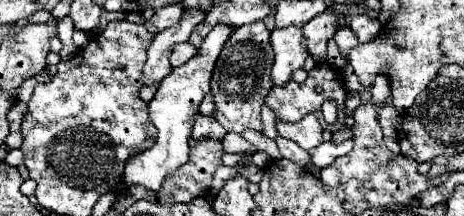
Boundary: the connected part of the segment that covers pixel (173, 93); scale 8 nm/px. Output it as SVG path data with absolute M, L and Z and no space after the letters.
M215 25L207 33L207 37L205 37L203 45L197 49L197 53L187 63L175 67L167 77L163 77L153 101L149 103L149 117L159 131L157 141L151 149L147 149L145 153L139 153L137 157L131 157L127 161L125 175L123 175L123 187L143 185L151 191L157 191L157 189L161 189L163 179L167 175L175 173L187 161L193 119L199 111L201 99L205 97L205 93L209 93L209 81L211 81L211 71L215 67L215 61L233 31L235 31L235 27L231 27L231 25Z

